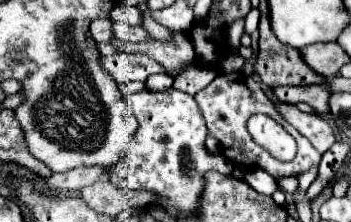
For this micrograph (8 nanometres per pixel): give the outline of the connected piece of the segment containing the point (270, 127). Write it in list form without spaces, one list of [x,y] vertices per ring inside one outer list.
[[[254,114],[248,120],[248,132],[274,158],[278,158],[282,162],[292,160],[292,156],[296,154],[296,142],[294,142],[294,138],[276,120],[272,120],[266,114]]]

